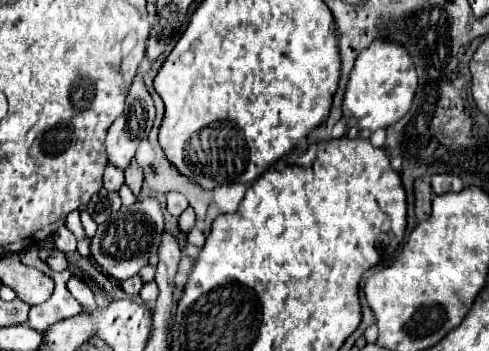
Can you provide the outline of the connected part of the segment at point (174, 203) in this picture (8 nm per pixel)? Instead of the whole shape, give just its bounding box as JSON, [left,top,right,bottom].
[166,192,188,216]

